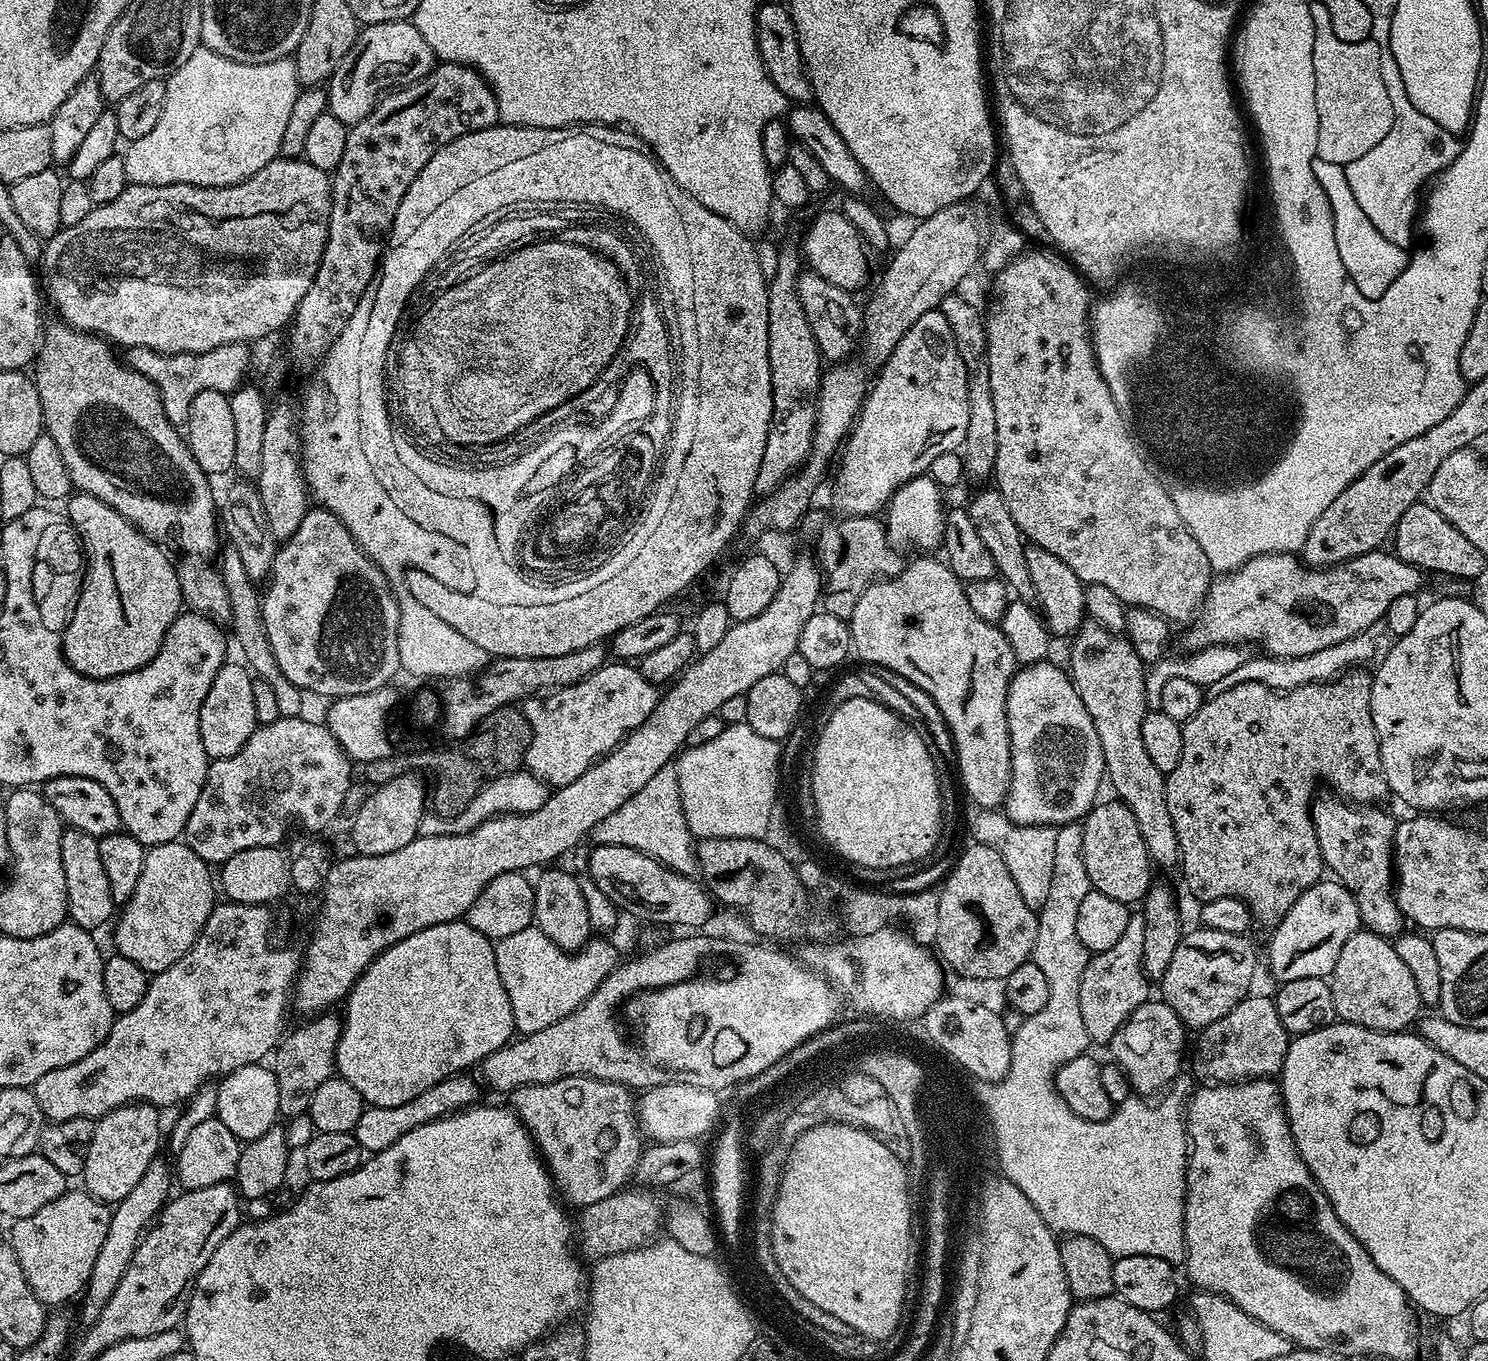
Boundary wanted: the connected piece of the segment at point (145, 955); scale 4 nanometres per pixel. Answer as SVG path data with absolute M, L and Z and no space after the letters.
M183 842L151 845L144 853L142 874L138 874L138 886L134 886L134 894L130 894L128 901L119 909L118 919L115 921L116 933L112 940L116 943L115 951L118 955L130 958L130 962L142 966L142 970L149 974L174 966L174 962L178 962L178 958L182 958L182 954L186 954L186 950L194 946L202 926L206 926L212 909L218 903L218 888L212 872L209 864L198 858L198 854L194 854L194 850L190 850Z

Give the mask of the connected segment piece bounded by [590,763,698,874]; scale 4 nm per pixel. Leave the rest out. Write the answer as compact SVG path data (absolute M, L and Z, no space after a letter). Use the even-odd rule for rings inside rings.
M675 763L662 766L630 802L622 802L614 814L602 818L590 833L596 844L630 846L675 872L692 874L697 871L696 844L690 826L686 826L686 814L682 814L682 794L678 794L678 770Z

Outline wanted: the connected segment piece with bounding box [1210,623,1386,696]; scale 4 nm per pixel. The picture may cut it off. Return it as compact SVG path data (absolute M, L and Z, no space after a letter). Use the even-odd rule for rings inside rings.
M1383 623L1371 624L1366 630L1354 634L1354 638L1346 638L1346 642L1338 642L1338 646L1326 646L1326 650L1318 650L1314 654L1305 656L1269 656L1267 654L1253 655L1238 670L1226 674L1222 682L1214 682L1210 692L1212 696L1222 694L1242 682L1258 682L1277 692L1289 692L1291 688L1306 686L1307 684L1322 684L1325 680L1334 680L1343 676L1353 666L1364 666L1367 660L1375 661L1376 647L1380 644L1380 635L1385 635Z

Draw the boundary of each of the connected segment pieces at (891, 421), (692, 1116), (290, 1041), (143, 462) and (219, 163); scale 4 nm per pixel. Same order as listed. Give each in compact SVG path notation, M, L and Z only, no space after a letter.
M927 312L902 334L898 346L888 355L888 360L879 369L880 377L875 377L874 383L869 387L867 396L864 397L864 404L860 407L860 415L852 426L851 432L846 437L846 443L842 448L842 455L839 457L840 469L836 472L836 504L841 508L844 516L871 516L879 513L891 500L892 495L899 490L903 484L910 482L915 476L923 476L928 471L930 462L938 458L943 452L954 452L959 449L960 443L966 438L966 426L970 426L970 402L968 401L968 371L962 362L962 354L958 354L958 346L954 342L954 330L950 330L950 322L946 322L946 314L941 312Z
M659 1084L647 1089L638 1100L638 1123L649 1141L682 1142L700 1140L717 1127L722 1116L722 1105L715 1091L696 1084Z
M313 1015L309 1024L304 1024L293 1032L291 1029L277 1044L274 1071L278 1082L278 1110L281 1117L303 1117L307 1113L314 1090L318 1090L318 1086L322 1086L322 1082L329 1080L336 1072L336 1051L344 1026L339 1015L332 1015Z
M63 322L55 323L43 329L43 343L34 361L34 379L42 402L46 435L58 442L62 462L70 470L73 489L104 500L106 506L117 510L157 544L176 546L185 555L211 559L220 548L218 500L212 497L213 481L194 462L194 454L188 449L181 429L166 418L154 382L128 367L117 353L115 356L113 345L103 336L77 332Z
M206 47L196 48L194 54L190 54L190 58L186 58L186 62L182 62L182 66L178 66L178 70L167 77L166 106L162 106L162 118L158 118L154 130L150 130L150 134L133 140L127 145L128 152L123 153L123 158L126 162L126 174L129 181L134 184L193 184L194 186L206 186L207 188L221 188L222 186L237 184L254 174L258 174L258 170L262 170L262 166L266 166L271 160L280 156L282 133L286 131L286 121L290 119L294 107L294 98L298 98L301 91L302 85L300 79L296 76L295 59L285 58L274 62L262 62L261 64L243 64L237 60L226 58L217 52L211 52Z

